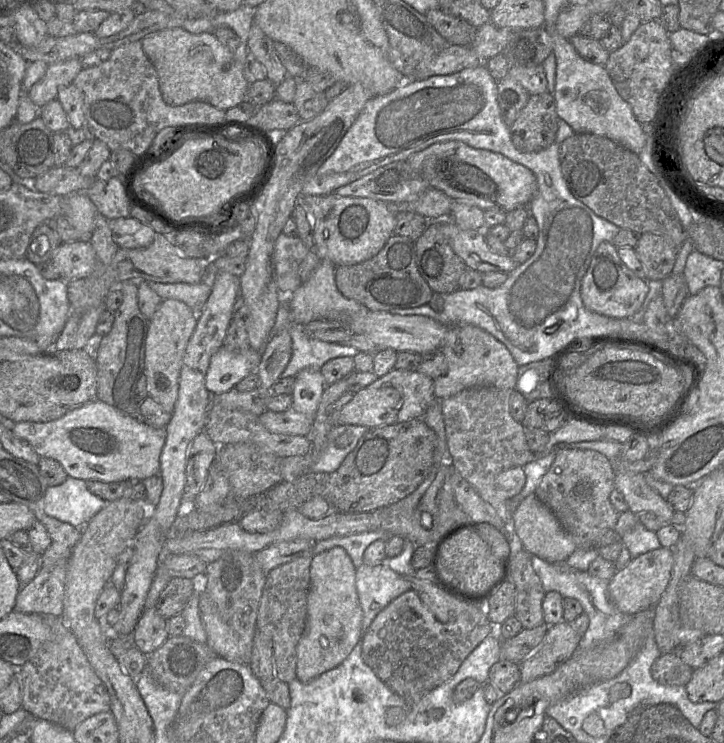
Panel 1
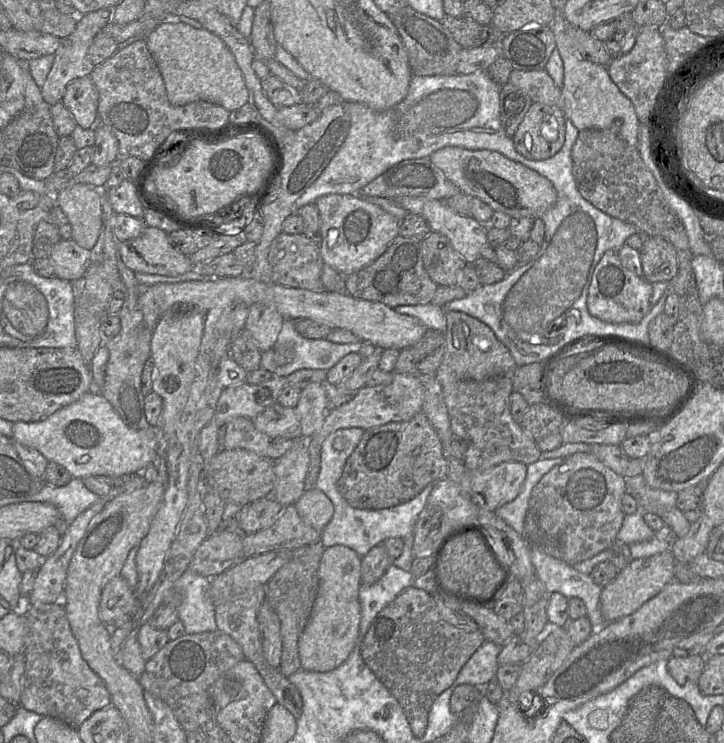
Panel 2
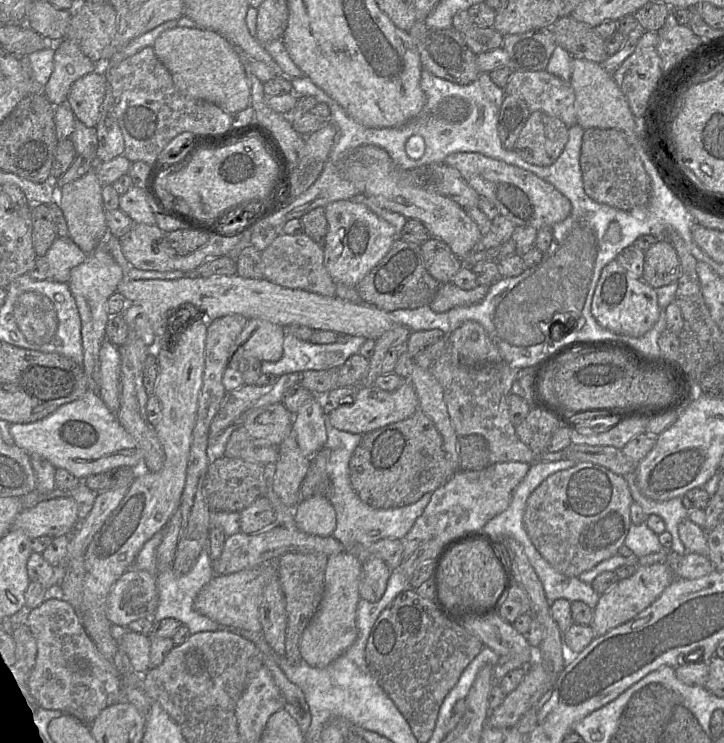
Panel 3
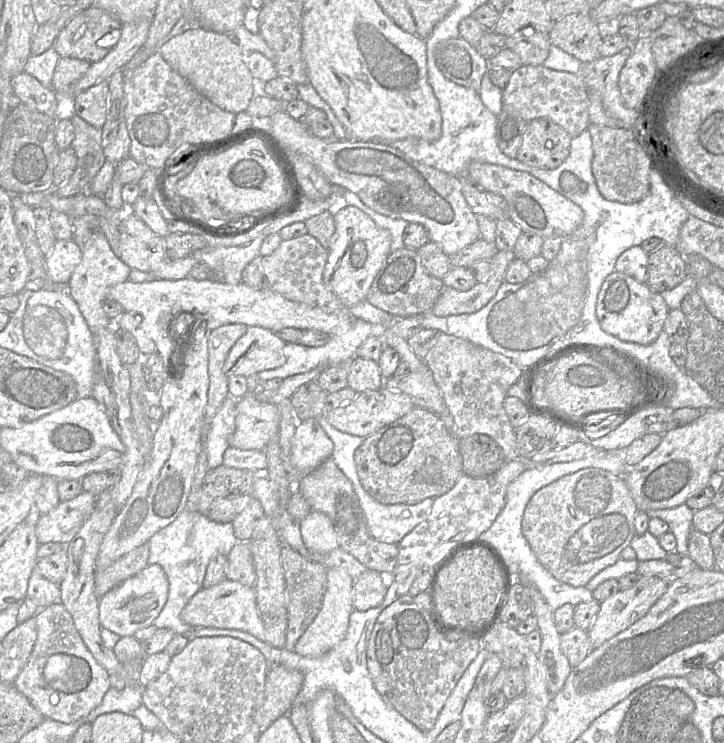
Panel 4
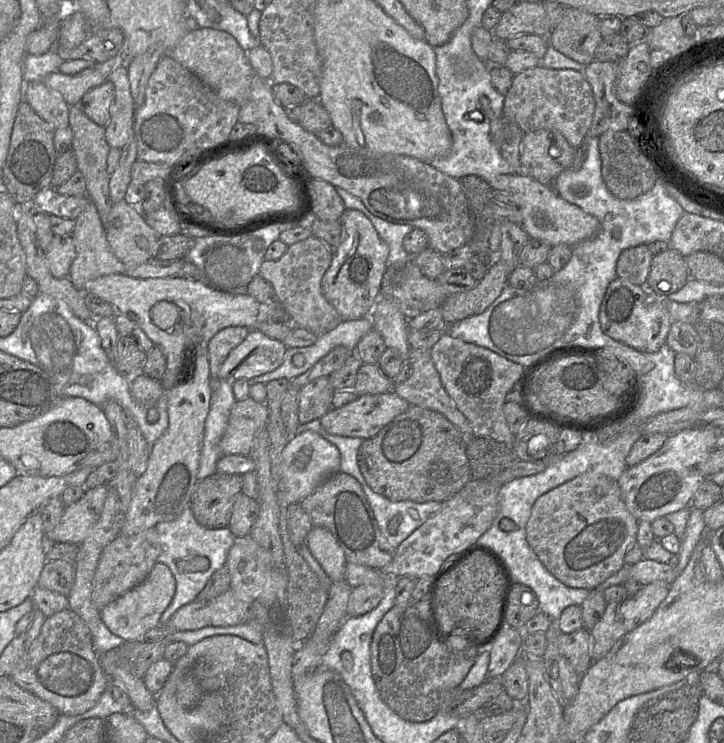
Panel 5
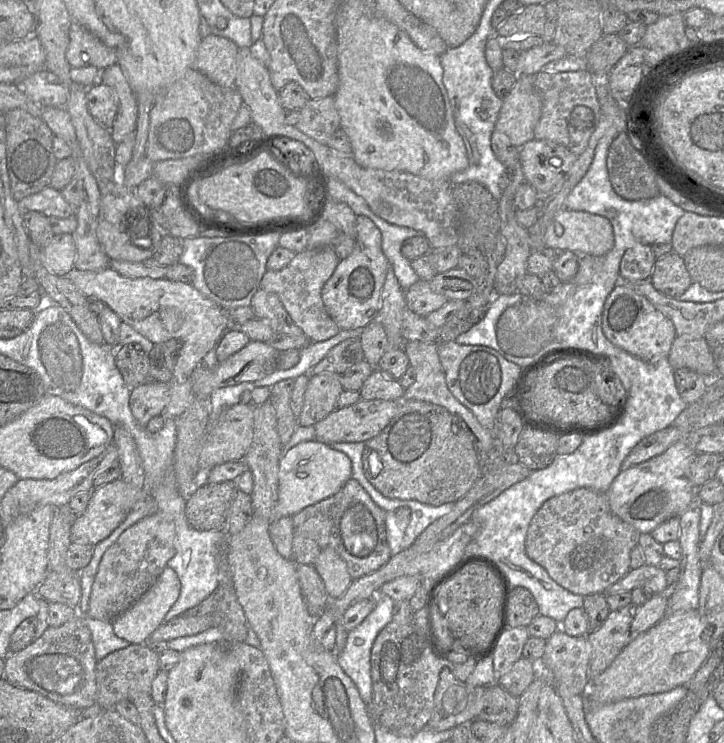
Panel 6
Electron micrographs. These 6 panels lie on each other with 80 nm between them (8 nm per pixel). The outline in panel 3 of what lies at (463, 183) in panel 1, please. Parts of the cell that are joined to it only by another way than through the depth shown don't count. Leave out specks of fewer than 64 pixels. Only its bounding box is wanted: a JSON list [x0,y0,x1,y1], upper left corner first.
[444,152,571,227]

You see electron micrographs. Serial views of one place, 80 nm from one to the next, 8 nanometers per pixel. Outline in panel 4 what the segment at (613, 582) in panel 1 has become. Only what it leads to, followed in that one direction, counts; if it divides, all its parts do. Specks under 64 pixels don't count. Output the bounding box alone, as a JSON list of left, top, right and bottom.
[588,576,670,649]

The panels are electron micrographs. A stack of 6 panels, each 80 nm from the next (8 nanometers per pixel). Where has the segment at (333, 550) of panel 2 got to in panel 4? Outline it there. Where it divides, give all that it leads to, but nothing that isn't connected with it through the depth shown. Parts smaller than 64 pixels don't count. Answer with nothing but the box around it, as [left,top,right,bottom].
[295,568,354,658]

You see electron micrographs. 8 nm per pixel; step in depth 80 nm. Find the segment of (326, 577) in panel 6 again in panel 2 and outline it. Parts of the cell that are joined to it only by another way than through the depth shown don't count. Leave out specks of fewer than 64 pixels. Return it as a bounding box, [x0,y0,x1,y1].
[294,488,333,532]

